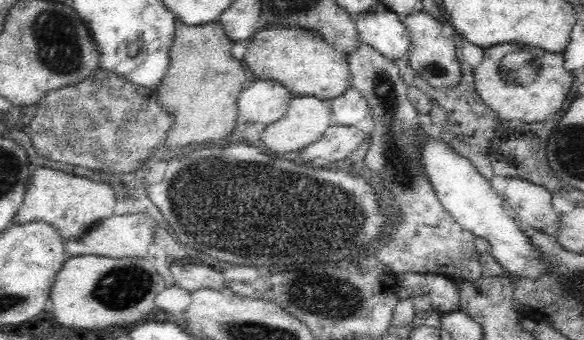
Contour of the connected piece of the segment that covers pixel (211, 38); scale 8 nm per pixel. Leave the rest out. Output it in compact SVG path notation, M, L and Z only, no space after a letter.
M219 19L190 26L180 20L175 24L175 39L169 50L170 64L157 90L157 101L166 113L172 114L173 124L166 137L167 148L180 150L184 146L221 144L236 124L238 94L244 90L246 72L232 56L234 41L228 38Z

